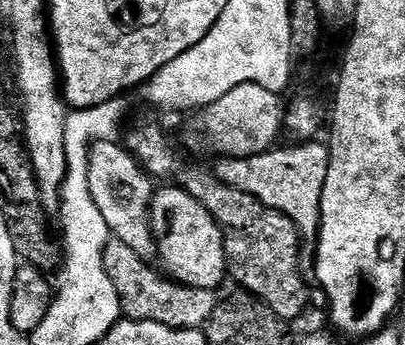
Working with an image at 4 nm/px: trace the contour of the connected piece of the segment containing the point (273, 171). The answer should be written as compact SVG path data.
M308 148L285 149L282 153L270 151L260 153L258 157L239 157L218 160L215 176L232 189L243 191L256 201L264 203L268 209L274 209L288 217L290 221L302 223L308 217L316 218L321 207L319 188L319 165L317 157L308 153Z

